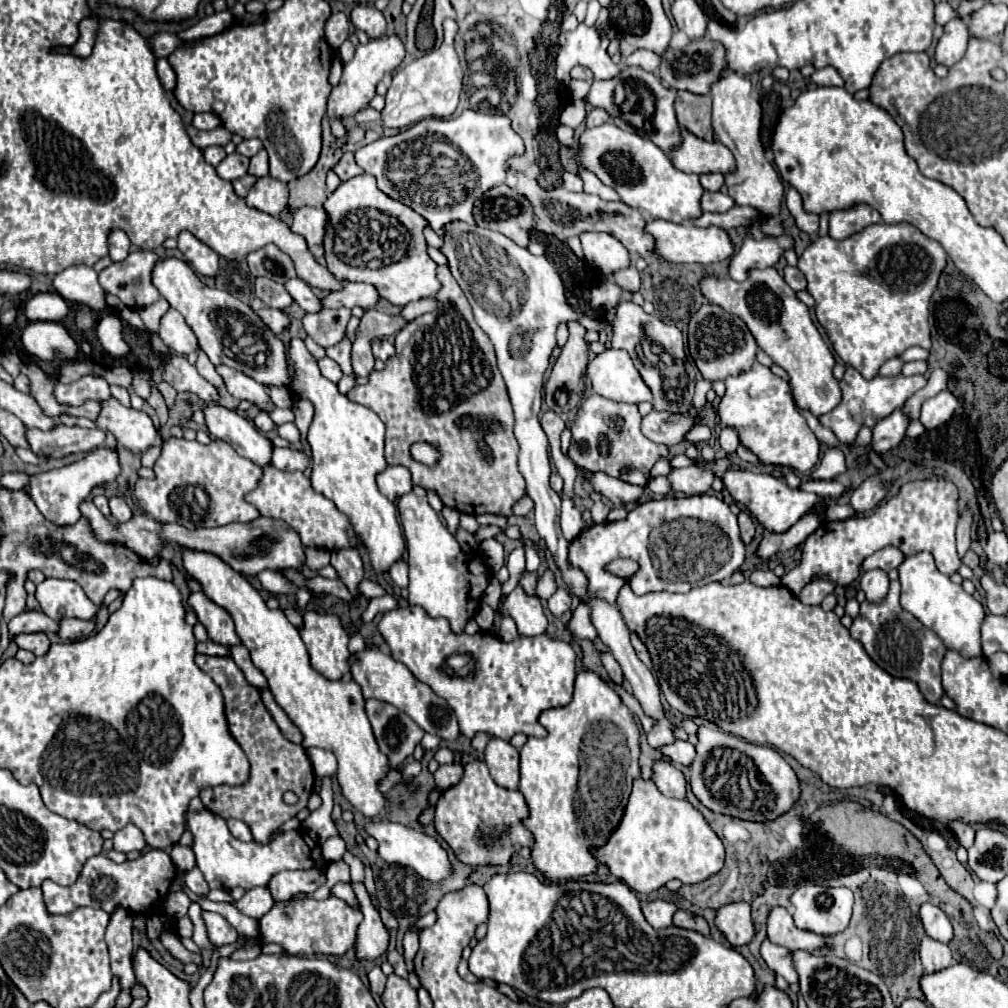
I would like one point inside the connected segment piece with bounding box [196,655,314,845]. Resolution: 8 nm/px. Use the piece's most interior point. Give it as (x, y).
(278, 765)

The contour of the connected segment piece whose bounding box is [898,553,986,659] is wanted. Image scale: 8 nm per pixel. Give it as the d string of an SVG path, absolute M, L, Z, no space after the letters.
M930 553L906 557L906 561L898 567L898 571L902 583L902 597L900 597L902 607L910 611L916 619L920 619L928 629L932 629L948 649L958 651L968 659L984 657L980 639L980 627L986 617L984 605L976 601L972 595L968 595L960 585L954 585L948 575L940 573Z

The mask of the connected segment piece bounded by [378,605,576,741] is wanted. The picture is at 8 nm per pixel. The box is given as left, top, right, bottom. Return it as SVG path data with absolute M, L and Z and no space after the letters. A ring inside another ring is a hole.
M410 605L388 611L378 629L388 643L392 657L404 663L418 681L426 683L436 695L444 697L452 709L456 709L460 731L468 739L478 733L488 733L488 737L500 737L504 741L510 741L516 733L546 737L546 729L538 723L538 715L572 701L576 653L566 641L540 635L504 643L486 631L476 635L456 635L446 619L434 619L422 607ZM454 653L472 655L476 659L474 677L452 677L446 659Z

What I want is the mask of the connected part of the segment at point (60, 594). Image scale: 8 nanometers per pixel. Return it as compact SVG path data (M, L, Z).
M46 579L38 585L36 599L40 601L42 611L54 621L64 617L90 621L100 611L100 605L94 605L78 583L66 579Z

